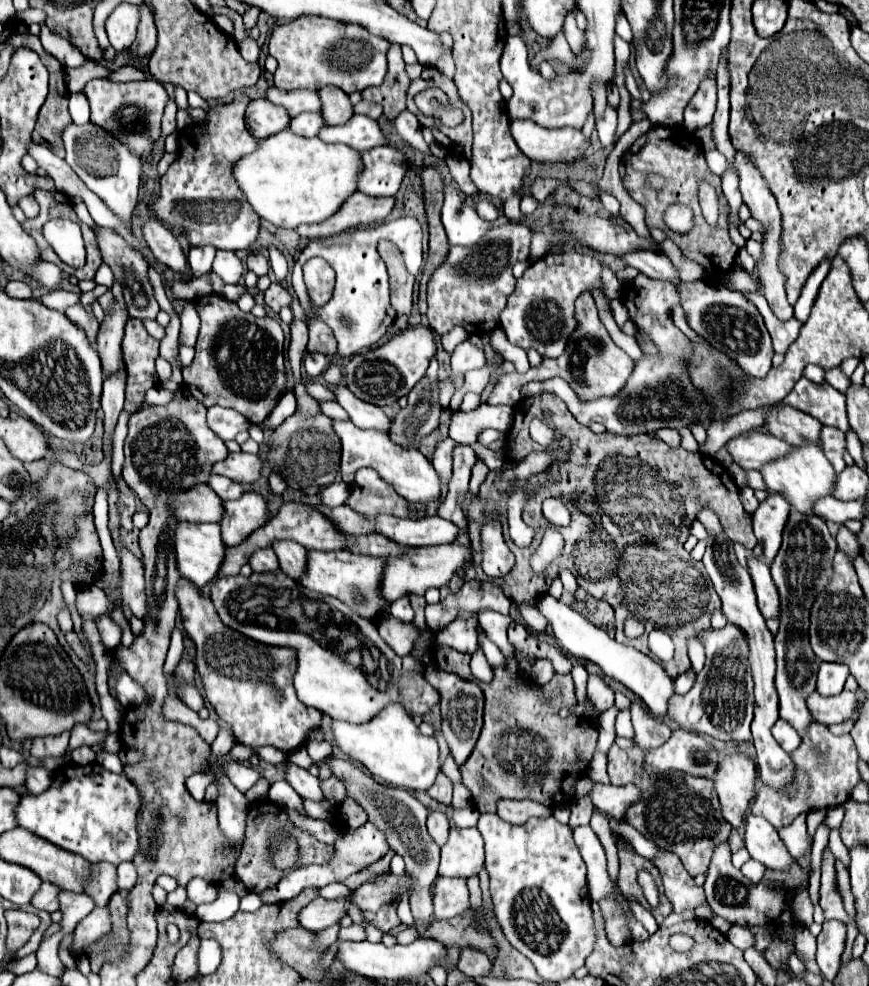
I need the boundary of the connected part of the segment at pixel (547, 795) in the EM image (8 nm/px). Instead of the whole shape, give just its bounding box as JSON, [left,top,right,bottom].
[431,646,597,812]

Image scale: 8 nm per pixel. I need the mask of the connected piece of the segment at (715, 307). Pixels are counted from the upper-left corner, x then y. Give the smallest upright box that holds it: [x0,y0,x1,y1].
[677,282,773,378]

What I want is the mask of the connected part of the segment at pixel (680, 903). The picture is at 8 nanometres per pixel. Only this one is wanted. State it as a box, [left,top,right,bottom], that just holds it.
[653,850,705,912]

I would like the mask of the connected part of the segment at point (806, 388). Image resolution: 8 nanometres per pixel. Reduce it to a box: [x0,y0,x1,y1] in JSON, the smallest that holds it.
[783,378,851,432]

